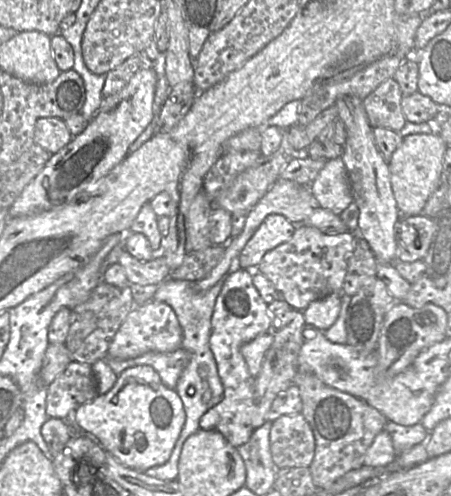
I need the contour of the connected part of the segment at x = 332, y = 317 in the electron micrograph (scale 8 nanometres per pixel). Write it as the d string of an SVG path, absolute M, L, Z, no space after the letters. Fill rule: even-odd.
M333 293L324 298L311 302L302 311L306 325L324 332L331 327L338 318L341 307L340 293Z

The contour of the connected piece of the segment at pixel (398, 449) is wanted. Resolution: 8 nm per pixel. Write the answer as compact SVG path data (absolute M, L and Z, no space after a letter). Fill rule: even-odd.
M388 421L385 430L391 435L395 459L386 466L385 472L402 470L429 459L426 446L428 433L422 423L403 426Z

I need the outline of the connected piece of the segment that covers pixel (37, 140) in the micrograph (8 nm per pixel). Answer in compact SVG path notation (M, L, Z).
M56 117L39 118L34 131L34 144L51 154L66 146L73 136L64 120Z

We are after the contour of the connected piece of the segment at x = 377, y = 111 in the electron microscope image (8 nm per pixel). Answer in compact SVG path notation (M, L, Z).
M393 77L383 81L367 95L362 101L371 127L400 131L407 123L401 107L403 96Z

